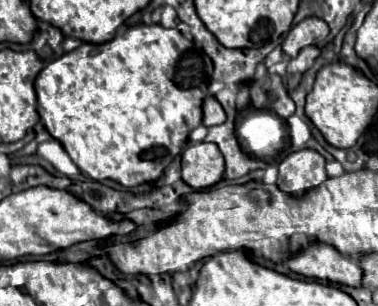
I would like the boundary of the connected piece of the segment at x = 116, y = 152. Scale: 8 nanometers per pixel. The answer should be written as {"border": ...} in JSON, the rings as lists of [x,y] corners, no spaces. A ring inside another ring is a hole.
{"border":[[[138,25],[126,29],[108,43],[82,43],[78,49],[64,53],[38,73],[34,87],[44,127],[62,143],[78,169],[96,181],[110,179],[130,189],[158,181],[164,169],[182,151],[190,131],[202,123],[202,101],[208,95],[210,77],[210,59],[204,55],[202,69],[202,51],[178,29]]]}

